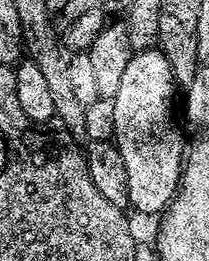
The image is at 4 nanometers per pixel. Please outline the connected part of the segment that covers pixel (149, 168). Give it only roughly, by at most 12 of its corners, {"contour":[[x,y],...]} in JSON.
{"contour":[[160,49],[127,61],[112,142],[129,207],[160,216],[187,143]]}

